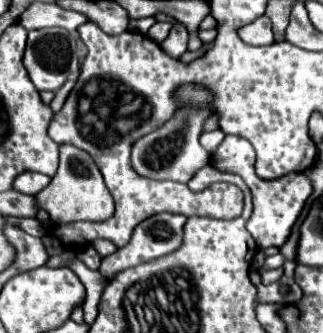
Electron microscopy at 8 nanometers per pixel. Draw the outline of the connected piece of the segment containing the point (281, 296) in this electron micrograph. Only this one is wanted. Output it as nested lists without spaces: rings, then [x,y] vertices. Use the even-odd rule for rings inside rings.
[[[286,260],[283,264],[285,275],[277,283],[265,285],[263,291],[257,295],[257,305],[261,303],[297,303],[301,299],[301,289],[295,283],[294,270],[296,263]]]

